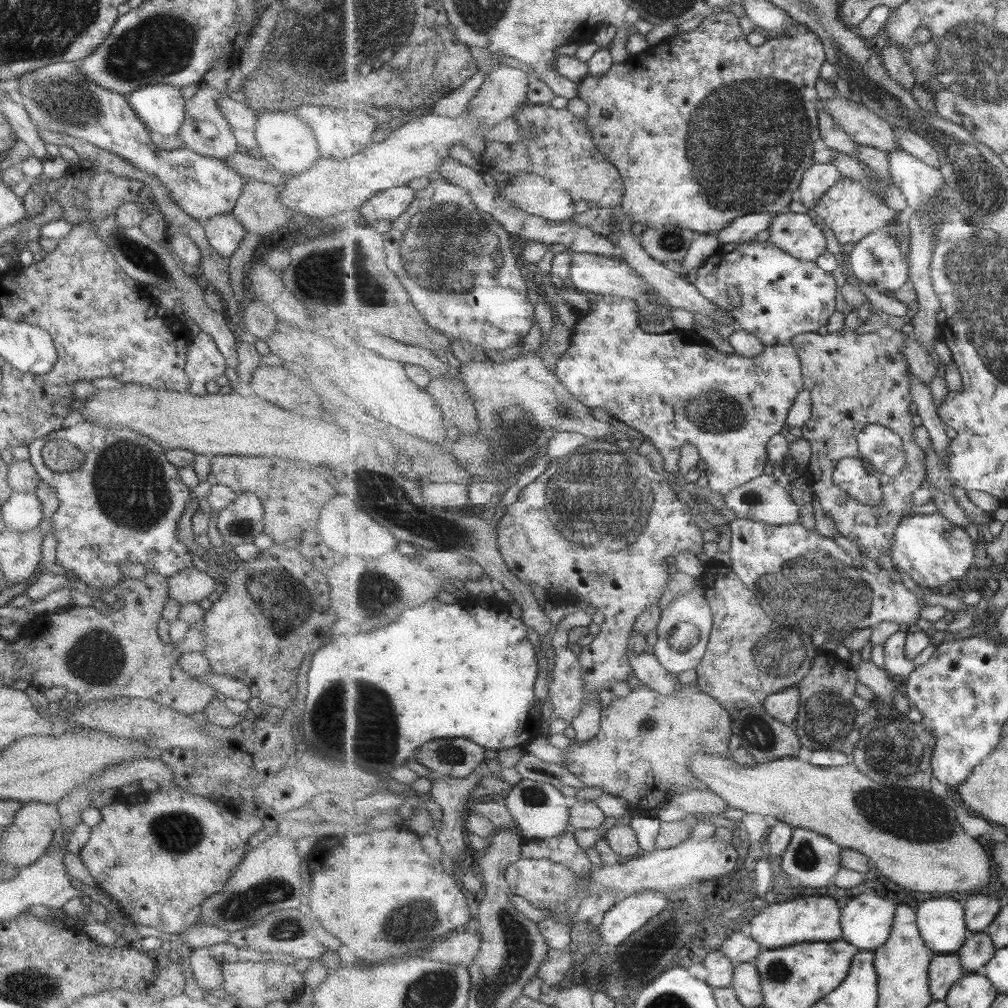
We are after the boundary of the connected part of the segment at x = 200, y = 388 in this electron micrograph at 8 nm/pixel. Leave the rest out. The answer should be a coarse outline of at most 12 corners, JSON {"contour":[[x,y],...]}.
{"contour":[[212,335],[191,336],[184,367],[188,391],[226,374],[226,358]]}

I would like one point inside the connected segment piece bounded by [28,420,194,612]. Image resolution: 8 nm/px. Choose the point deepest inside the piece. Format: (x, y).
(124, 504)

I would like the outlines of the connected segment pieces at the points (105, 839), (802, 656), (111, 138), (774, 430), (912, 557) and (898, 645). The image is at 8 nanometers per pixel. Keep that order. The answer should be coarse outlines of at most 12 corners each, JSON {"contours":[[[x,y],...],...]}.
{"contours":[[[182,788],[100,808],[80,860],[179,934],[263,822]],[[732,566],[698,685],[726,709],[798,687],[821,648],[778,622]],[[79,61],[24,72],[35,126],[156,176],[205,224],[233,212],[244,176],[184,146],[162,150],[127,96]],[[593,296],[556,374],[714,490],[764,475],[806,389],[798,349],[726,354]],[[940,512],[907,515],[896,569],[934,591],[971,578],[977,545]],[[909,629],[884,645],[886,670],[909,682],[917,670],[907,656]]]}

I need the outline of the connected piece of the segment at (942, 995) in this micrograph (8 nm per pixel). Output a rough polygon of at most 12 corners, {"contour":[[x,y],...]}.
{"contour":[[938,954],[932,963],[935,1001],[946,1001],[968,972],[959,954]]}

